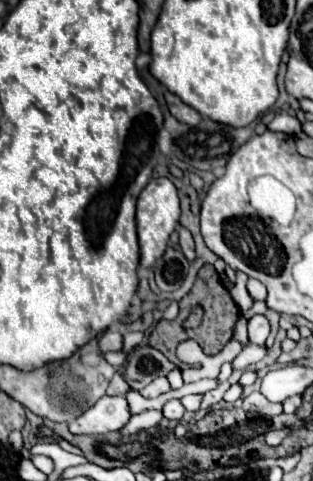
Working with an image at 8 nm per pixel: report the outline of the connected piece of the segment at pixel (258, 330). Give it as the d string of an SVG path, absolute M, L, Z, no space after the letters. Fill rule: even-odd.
M254 316L248 322L248 338L250 338L252 344L264 346L268 334L270 334L270 324L268 324L268 320L264 316Z

